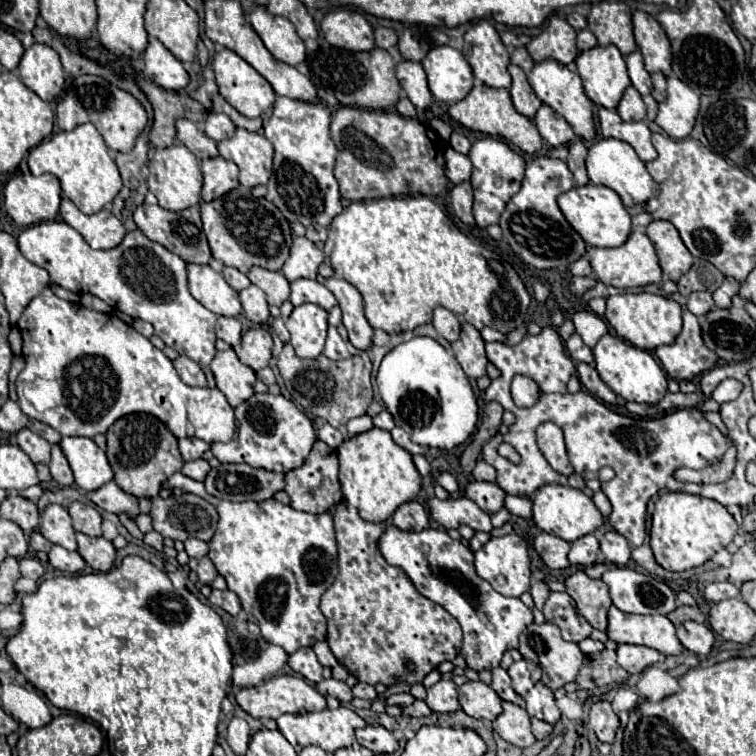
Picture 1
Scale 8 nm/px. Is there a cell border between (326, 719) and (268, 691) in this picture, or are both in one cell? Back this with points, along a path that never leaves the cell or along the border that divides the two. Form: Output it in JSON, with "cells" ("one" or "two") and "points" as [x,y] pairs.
{"cells":"two","points":[[277,721],[277,718],[283,714],[299,715],[300,713],[320,712],[328,708]]}

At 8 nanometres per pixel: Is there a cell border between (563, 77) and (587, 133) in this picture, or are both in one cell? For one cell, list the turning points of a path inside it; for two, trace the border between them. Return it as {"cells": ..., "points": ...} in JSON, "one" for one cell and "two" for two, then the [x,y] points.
{"cells":"one","points":[[568,99],[580,113]]}

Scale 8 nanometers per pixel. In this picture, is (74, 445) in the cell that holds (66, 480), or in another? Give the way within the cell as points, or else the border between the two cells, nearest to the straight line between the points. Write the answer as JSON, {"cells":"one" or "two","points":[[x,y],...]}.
{"cells":"two","points":[[59,443],[73,471],[75,486]]}

